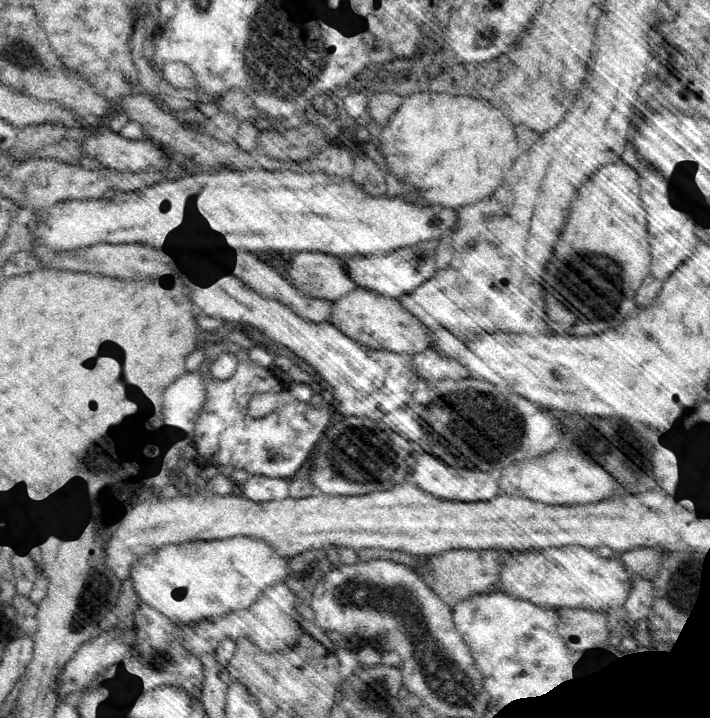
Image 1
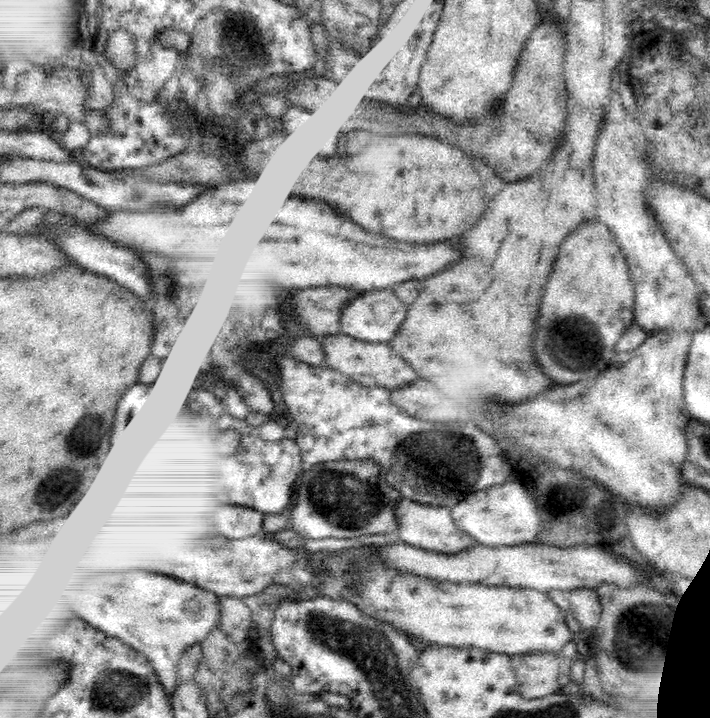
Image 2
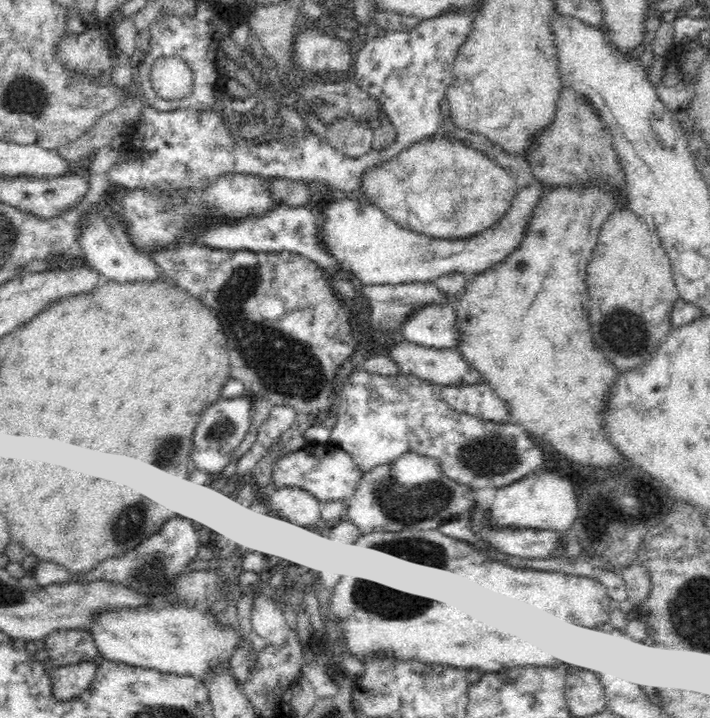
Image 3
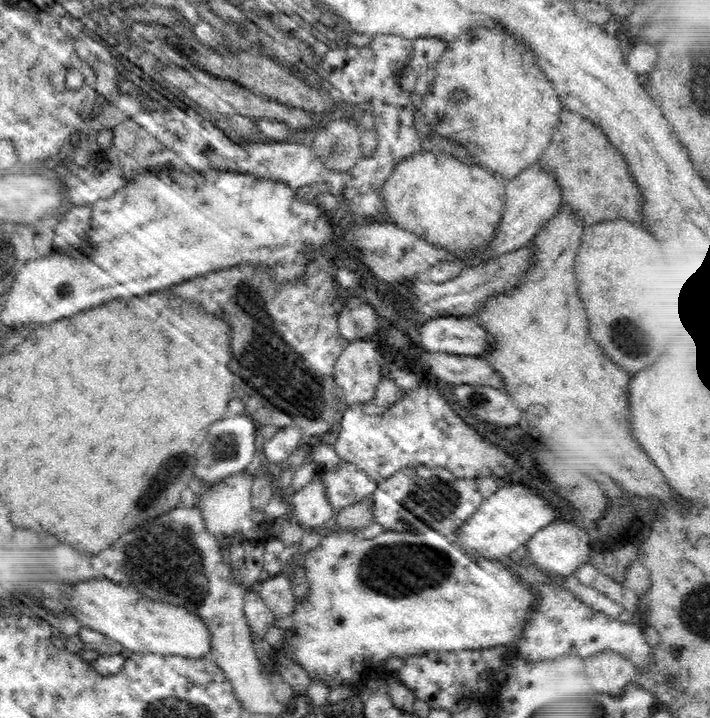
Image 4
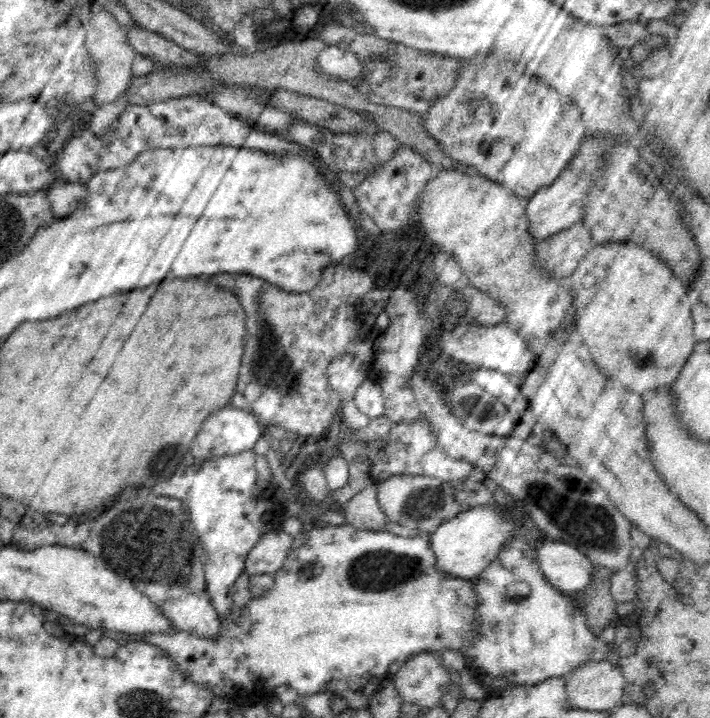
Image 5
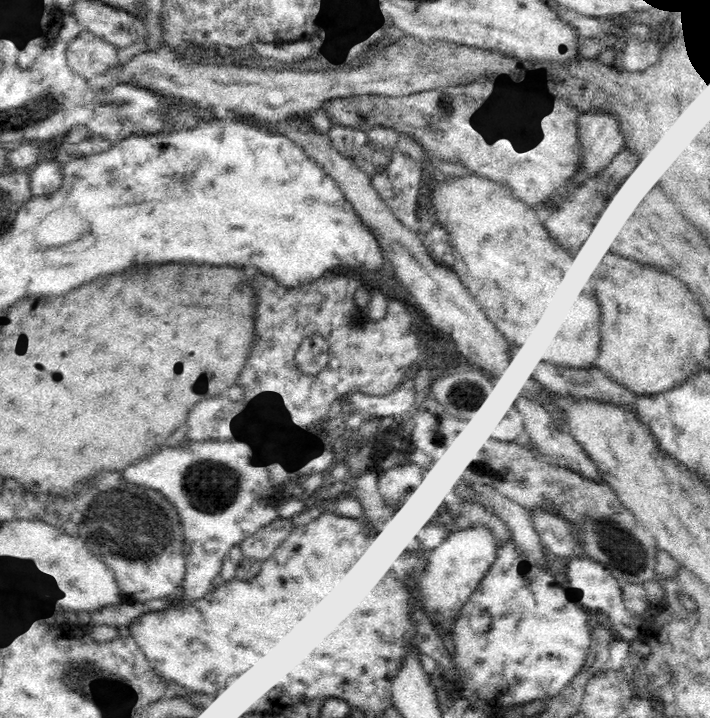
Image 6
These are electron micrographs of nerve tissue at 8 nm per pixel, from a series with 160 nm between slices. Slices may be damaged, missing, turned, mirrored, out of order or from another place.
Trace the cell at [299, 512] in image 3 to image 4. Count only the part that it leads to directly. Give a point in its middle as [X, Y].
[309, 504]

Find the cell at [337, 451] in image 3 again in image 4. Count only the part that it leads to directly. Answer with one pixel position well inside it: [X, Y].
[348, 485]

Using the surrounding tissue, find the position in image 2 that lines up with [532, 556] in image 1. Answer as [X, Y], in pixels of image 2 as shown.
[490, 600]

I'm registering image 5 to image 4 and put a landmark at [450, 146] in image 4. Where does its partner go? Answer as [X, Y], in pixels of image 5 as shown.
[462, 153]

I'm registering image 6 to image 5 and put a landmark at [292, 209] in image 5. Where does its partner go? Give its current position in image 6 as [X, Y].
[284, 202]

